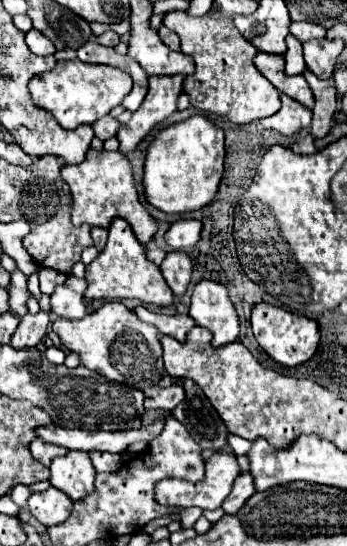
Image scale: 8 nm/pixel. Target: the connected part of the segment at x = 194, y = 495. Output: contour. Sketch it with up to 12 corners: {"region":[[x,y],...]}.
{"region":[[234,455],[206,461],[200,483],[164,479],[162,505],[218,509],[238,477]]}

